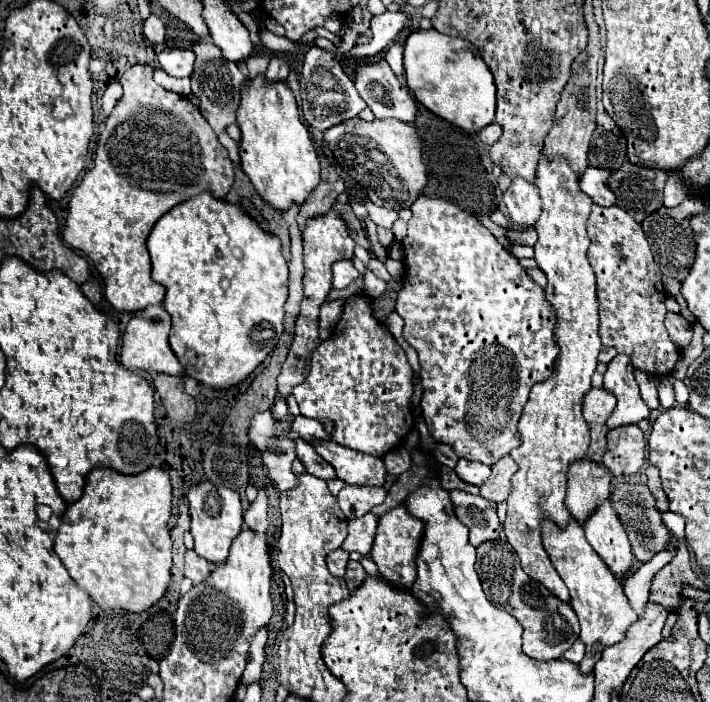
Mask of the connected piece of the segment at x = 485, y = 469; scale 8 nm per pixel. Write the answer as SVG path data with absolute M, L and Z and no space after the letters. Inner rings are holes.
M461 458L461 460L457 462L457 466L455 466L455 472L457 472L457 476L459 476L463 482L481 486L481 484L491 476L491 466Z

